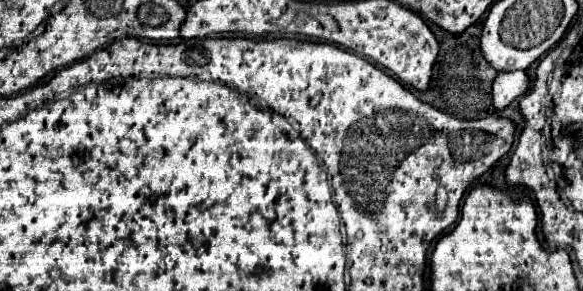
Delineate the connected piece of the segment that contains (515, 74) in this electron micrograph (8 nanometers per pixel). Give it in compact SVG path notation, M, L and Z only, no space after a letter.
M509 71L509 73L499 73L497 79L493 81L493 107L503 109L507 107L515 97L523 95L529 87L529 79L525 71Z

